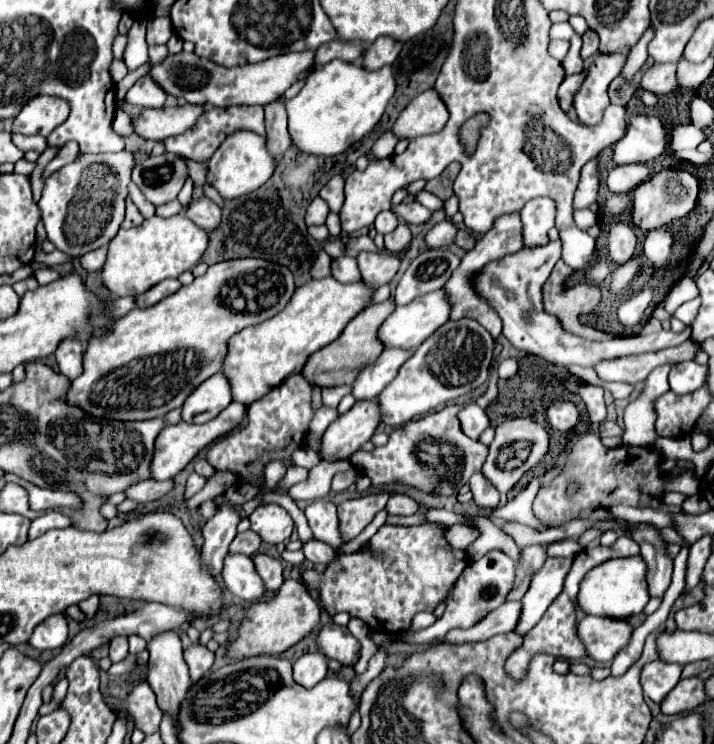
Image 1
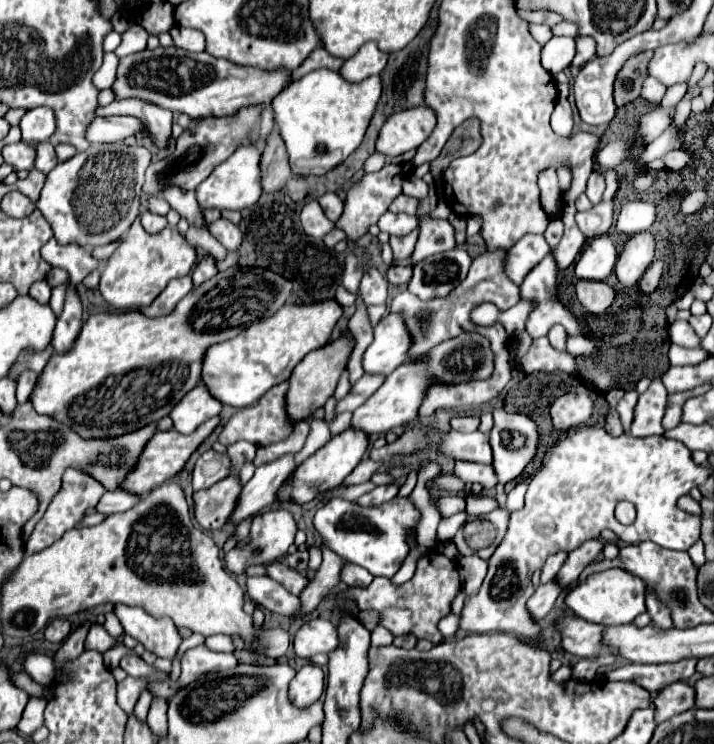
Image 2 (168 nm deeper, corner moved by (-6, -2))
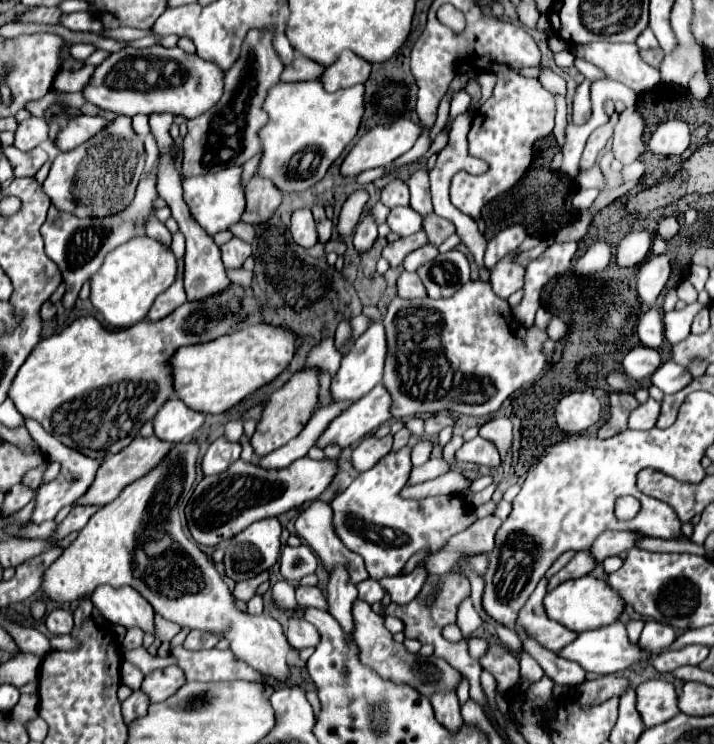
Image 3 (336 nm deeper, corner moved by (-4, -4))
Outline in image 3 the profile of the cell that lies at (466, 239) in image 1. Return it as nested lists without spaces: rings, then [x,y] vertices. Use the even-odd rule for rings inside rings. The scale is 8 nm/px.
[[[431,215],[429,219],[425,219],[423,229],[427,231],[429,241],[433,241],[435,245],[441,245],[449,235],[455,233],[455,225],[451,221],[445,221],[445,219],[437,217],[437,215]]]

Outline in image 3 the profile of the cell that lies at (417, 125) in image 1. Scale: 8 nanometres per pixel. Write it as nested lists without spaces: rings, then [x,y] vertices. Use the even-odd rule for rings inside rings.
[[[397,119],[365,133],[349,151],[341,165],[345,177],[359,175],[365,169],[385,167],[407,153],[421,135],[421,125],[409,119]]]

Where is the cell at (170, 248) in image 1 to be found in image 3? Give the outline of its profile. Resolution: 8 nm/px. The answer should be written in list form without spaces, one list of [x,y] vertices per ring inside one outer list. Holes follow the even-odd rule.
[[[139,235],[105,257],[101,269],[91,279],[91,303],[103,315],[107,325],[125,329],[147,317],[155,297],[171,287],[175,277],[177,257],[173,251],[147,235]]]

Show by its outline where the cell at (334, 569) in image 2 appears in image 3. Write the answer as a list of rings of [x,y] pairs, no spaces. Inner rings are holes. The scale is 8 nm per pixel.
[[[315,501],[311,503],[309,509],[305,509],[297,523],[297,535],[309,543],[309,547],[315,551],[315,555],[321,559],[325,571],[333,571],[335,567],[343,565],[349,573],[349,579],[353,583],[359,583],[361,579],[367,579],[367,571],[363,565],[363,559],[349,551],[335,535],[333,525],[331,525],[331,513],[329,503],[325,501]]]

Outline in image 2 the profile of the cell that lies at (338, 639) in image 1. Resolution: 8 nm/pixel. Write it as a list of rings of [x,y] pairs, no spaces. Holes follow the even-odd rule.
[[[309,619],[295,633],[293,649],[299,657],[311,657],[315,653],[331,653],[337,647],[337,629],[327,619]]]

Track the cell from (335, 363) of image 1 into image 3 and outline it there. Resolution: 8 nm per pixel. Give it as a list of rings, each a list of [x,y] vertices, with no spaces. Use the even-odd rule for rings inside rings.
[[[305,367],[301,371],[295,371],[291,375],[291,379],[279,389],[275,391],[263,411],[261,423],[257,425],[257,431],[251,439],[251,445],[255,449],[255,455],[267,455],[273,449],[285,445],[289,439],[297,437],[301,433],[301,429],[307,425],[307,419],[313,415],[315,407],[317,407],[317,397],[319,397],[319,369],[317,367]]]

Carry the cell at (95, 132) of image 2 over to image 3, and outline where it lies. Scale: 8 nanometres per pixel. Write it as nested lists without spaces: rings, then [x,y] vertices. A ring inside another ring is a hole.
[[[79,115],[79,117],[71,119],[59,131],[59,135],[55,139],[55,145],[61,151],[71,151],[71,149],[83,145],[85,141],[89,141],[91,137],[95,137],[107,125],[109,125],[109,119],[105,119],[101,115]]]

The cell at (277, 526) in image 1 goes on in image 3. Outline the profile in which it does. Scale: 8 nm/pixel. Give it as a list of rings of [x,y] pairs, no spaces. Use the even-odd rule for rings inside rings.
[[[269,517],[269,519],[255,521],[247,529],[243,529],[235,537],[231,537],[231,541],[227,543],[225,559],[223,559],[225,575],[233,581],[251,579],[263,571],[269,571],[279,561],[279,553],[281,553],[281,523],[279,523],[279,519]]]

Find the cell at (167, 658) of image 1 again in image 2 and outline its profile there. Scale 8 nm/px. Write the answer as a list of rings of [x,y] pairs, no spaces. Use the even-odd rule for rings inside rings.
[[[121,603],[113,607],[113,613],[121,621],[125,633],[129,633],[139,643],[143,643],[145,649],[153,651],[159,657],[167,657],[167,659],[175,657],[181,645],[181,637],[173,621],[169,621],[167,617],[157,619],[149,615],[143,607],[129,607]]]

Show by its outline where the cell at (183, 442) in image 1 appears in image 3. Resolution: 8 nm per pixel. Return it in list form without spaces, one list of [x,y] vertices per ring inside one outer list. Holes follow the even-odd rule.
[[[155,435],[153,437],[135,437],[133,443],[129,443],[129,447],[125,447],[117,455],[109,455],[105,459],[105,463],[97,471],[97,479],[93,481],[93,487],[89,487],[85,499],[81,499],[79,505],[107,505],[107,503],[111,503],[113,499],[117,499],[121,495],[121,491],[127,485],[135,483],[137,479],[145,477],[151,469],[155,469],[157,463],[161,463],[173,447],[175,447],[173,443],[157,439]]]

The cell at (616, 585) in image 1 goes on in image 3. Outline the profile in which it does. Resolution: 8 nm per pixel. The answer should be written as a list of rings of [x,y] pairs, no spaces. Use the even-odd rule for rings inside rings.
[[[585,575],[579,579],[565,581],[559,587],[555,587],[553,591],[549,591],[545,595],[545,609],[547,609],[547,615],[551,615],[551,619],[559,621],[567,629],[583,633],[583,631],[599,629],[599,627],[619,621],[621,613],[625,611],[625,599],[621,597],[621,593],[617,589],[613,589],[605,581]]]

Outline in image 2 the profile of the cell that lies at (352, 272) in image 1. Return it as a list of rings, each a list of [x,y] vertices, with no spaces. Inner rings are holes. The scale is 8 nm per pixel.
[[[369,265],[365,269],[365,275],[361,279],[361,297],[367,305],[381,305],[387,299],[387,281],[375,265]]]

